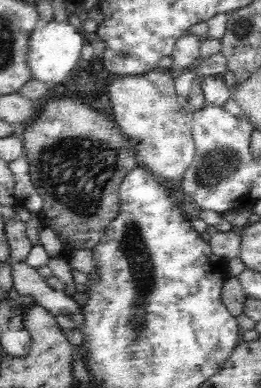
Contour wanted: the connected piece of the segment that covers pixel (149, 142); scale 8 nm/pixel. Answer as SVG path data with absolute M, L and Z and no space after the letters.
M156 68L144 75L114 75L108 87L114 119L134 143L138 165L159 180L180 181L195 157L191 130L195 105L178 94L175 78L168 69Z

